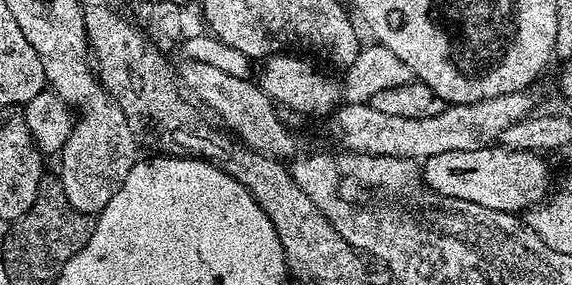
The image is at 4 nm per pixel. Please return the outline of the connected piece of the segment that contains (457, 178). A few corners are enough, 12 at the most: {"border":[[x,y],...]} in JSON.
{"border":[[501,144],[425,159],[435,194],[525,212],[550,166]]}

